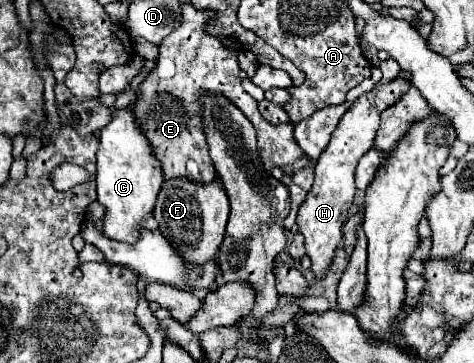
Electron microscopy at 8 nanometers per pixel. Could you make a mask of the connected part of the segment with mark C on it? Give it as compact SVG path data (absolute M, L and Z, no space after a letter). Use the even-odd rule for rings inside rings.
M132 106L118 110L112 108L112 120L100 130L100 148L96 152L96 192L98 192L98 202L106 208L106 218L104 218L104 232L106 236L114 238L114 240L122 240L122 242L134 242L138 238L140 232L140 222L144 218L148 218L154 210L156 204L156 196L160 192L162 186L162 168L160 162L154 156L154 150L148 142L148 138L144 136L144 132L138 126L138 120L132 112Z

